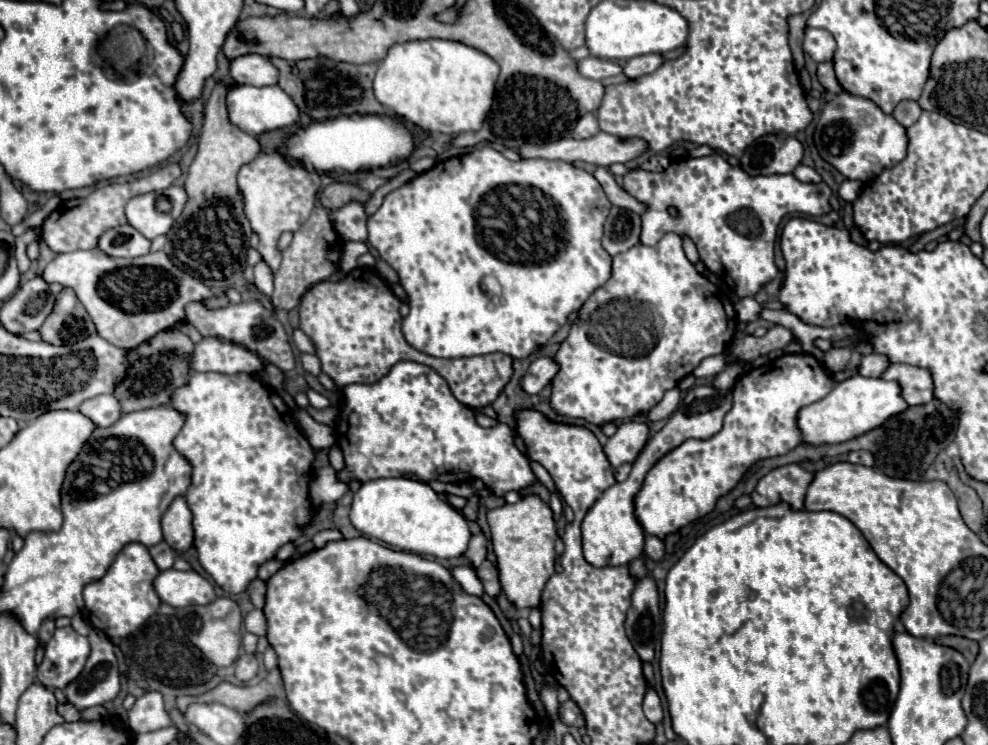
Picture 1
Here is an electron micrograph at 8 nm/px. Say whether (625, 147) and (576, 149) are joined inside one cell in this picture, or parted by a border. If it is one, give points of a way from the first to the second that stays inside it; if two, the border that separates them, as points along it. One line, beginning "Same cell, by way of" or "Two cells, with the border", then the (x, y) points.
Same cell, by way of (602, 155)

